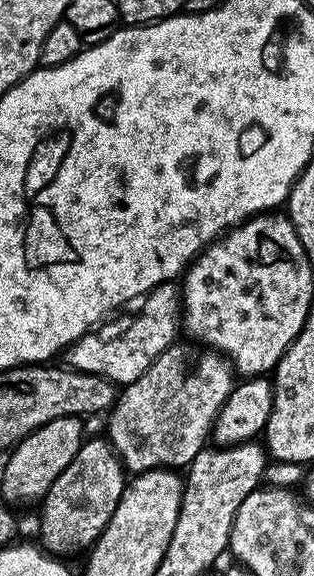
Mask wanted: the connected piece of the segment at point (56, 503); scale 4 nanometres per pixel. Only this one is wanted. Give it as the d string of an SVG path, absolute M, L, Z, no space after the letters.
M89 436L85 440L78 455L70 459L70 467L66 467L66 471L62 471L58 479L54 479L50 491L39 502L39 544L49 554L64 555L60 553L72 553L75 549L87 550L95 545L110 523L110 515L114 515L122 499L126 470L116 456L111 441L100 437Z

